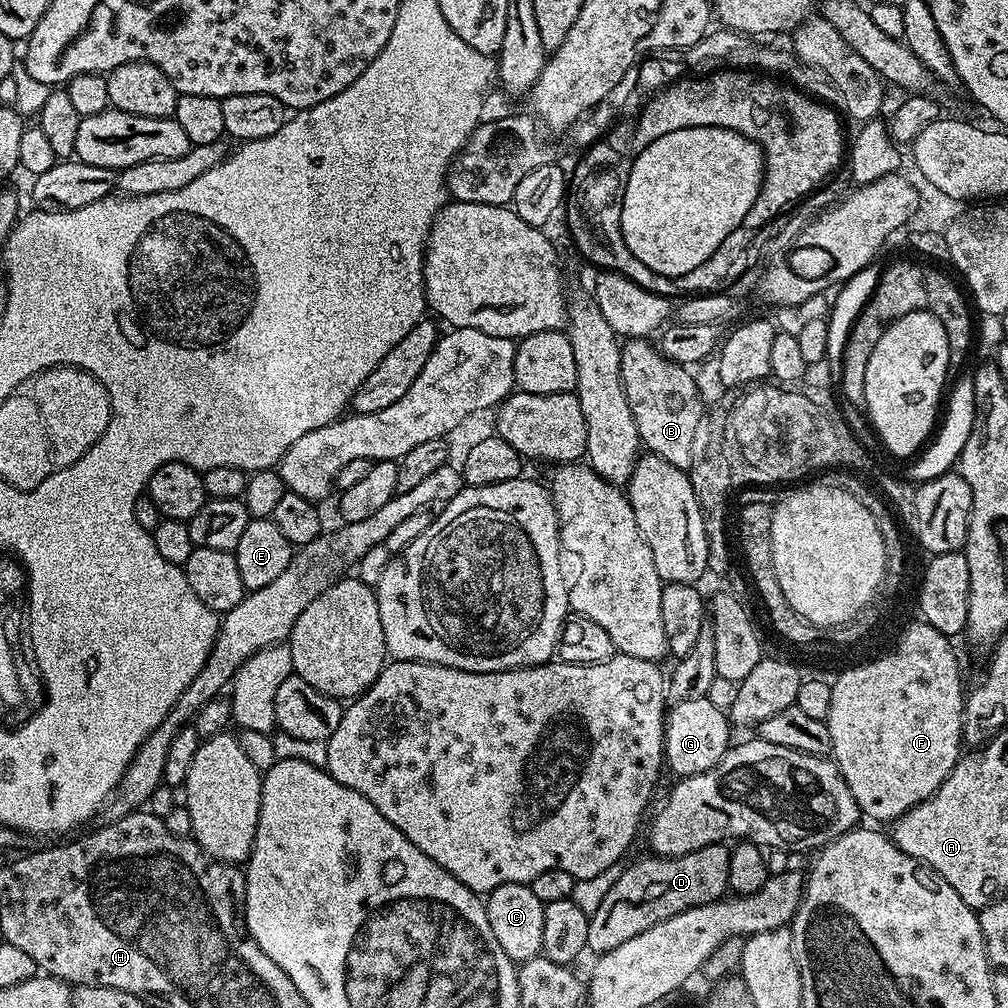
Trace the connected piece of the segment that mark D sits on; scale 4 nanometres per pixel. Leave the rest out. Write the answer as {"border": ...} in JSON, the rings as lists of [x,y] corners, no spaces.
{"border":[[[717,842],[710,846],[702,846],[702,850],[694,850],[690,854],[640,860],[637,864],[630,865],[605,892],[603,889],[594,914],[588,918],[587,951],[592,954],[609,952],[614,950],[614,946],[622,946],[622,942],[630,942],[634,934],[642,934],[642,930],[650,930],[650,926],[658,926],[658,922],[674,918],[674,914],[721,899],[729,891],[729,851],[727,843]]]}

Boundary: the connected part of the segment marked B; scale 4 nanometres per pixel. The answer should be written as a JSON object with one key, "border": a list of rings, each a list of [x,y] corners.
{"border":[[[628,338],[620,349],[620,365],[622,366],[622,382],[626,390],[626,402],[630,402],[630,414],[634,414],[634,422],[638,426],[640,443],[651,455],[662,458],[674,466],[688,470],[694,463],[692,451],[696,448],[696,431],[705,423],[704,400],[700,397],[700,388],[691,376],[689,369],[665,358],[655,343],[644,338]]]}

